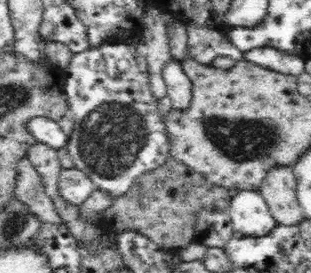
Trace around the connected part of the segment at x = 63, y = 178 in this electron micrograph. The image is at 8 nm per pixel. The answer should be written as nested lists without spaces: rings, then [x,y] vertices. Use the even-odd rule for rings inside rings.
[[[76,167],[61,169],[58,181],[58,196],[63,204],[79,207],[90,195],[91,187],[85,174]]]

